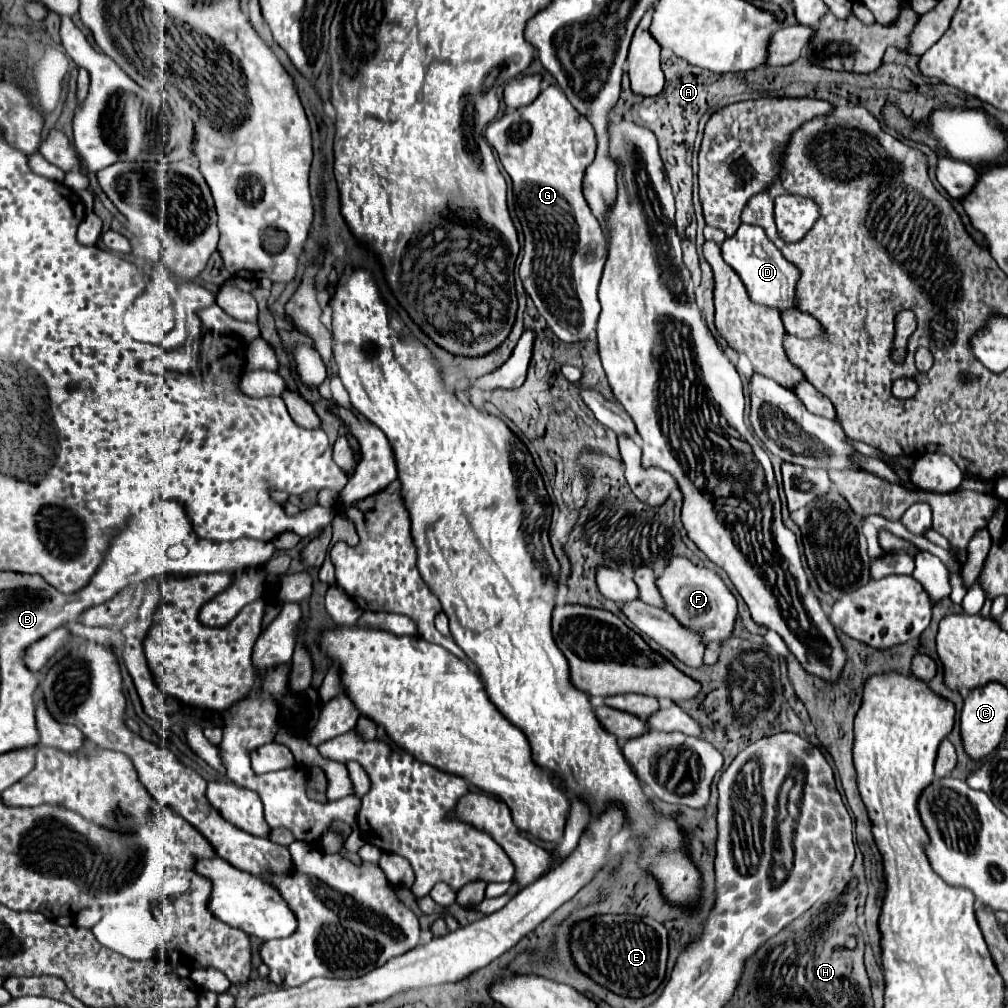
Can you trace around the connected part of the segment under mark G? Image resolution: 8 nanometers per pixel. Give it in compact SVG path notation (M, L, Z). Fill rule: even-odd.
M549 86L527 108L519 108L513 114L491 122L487 126L487 140L497 150L505 172L513 180L515 210L525 236L525 256L519 266L525 292L533 298L539 314L547 320L547 326L563 342L587 340L595 332L599 318L597 286L607 258L607 236L583 200L583 172L595 158L597 148L591 122L575 112L559 86Z

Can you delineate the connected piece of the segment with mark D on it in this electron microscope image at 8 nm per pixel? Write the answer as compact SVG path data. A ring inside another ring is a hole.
M741 224L735 236L727 238L721 246L723 260L739 274L743 280L747 294L751 302L775 308L779 312L785 312L787 308L797 308L797 292L795 284L799 282L799 270L795 264L785 260L785 256L779 252L779 248L767 238L765 230L751 224Z

